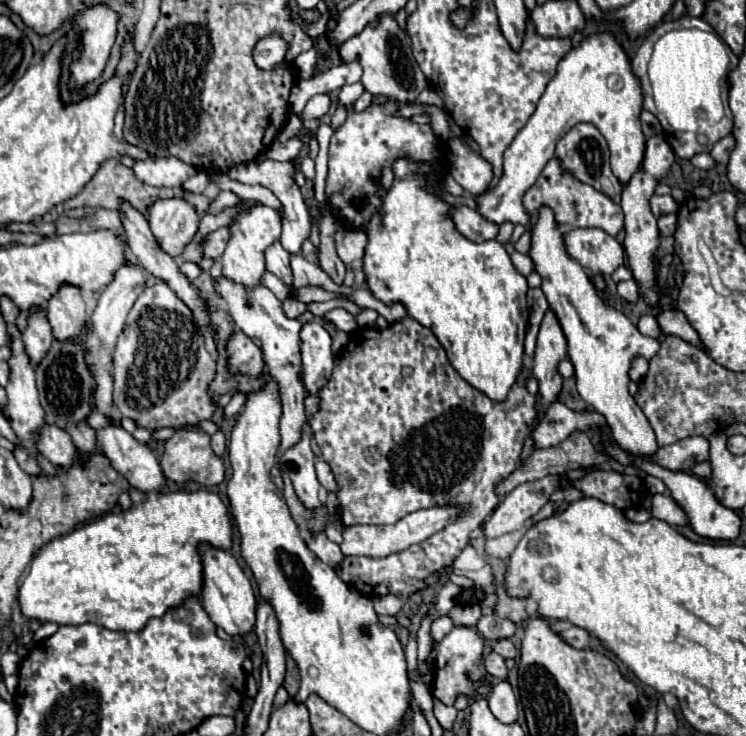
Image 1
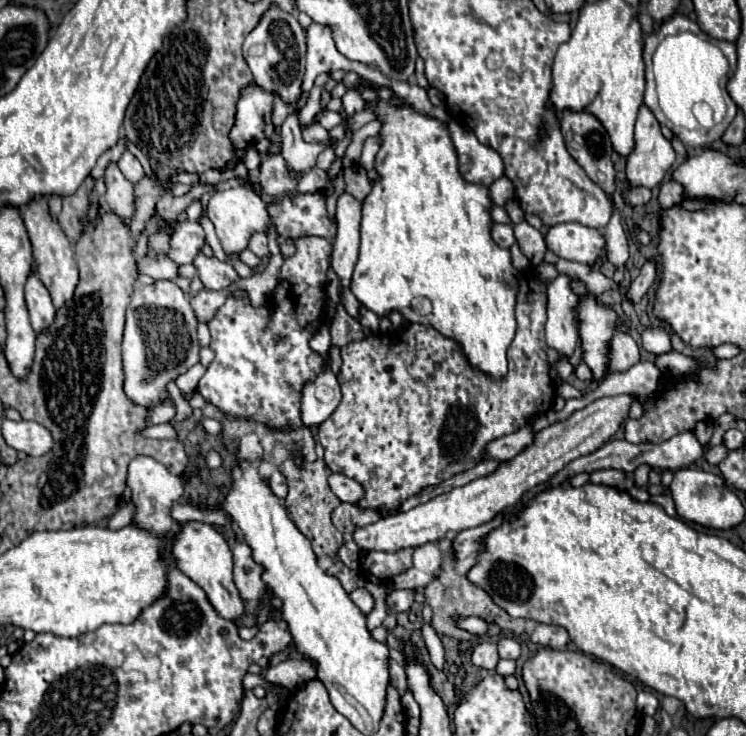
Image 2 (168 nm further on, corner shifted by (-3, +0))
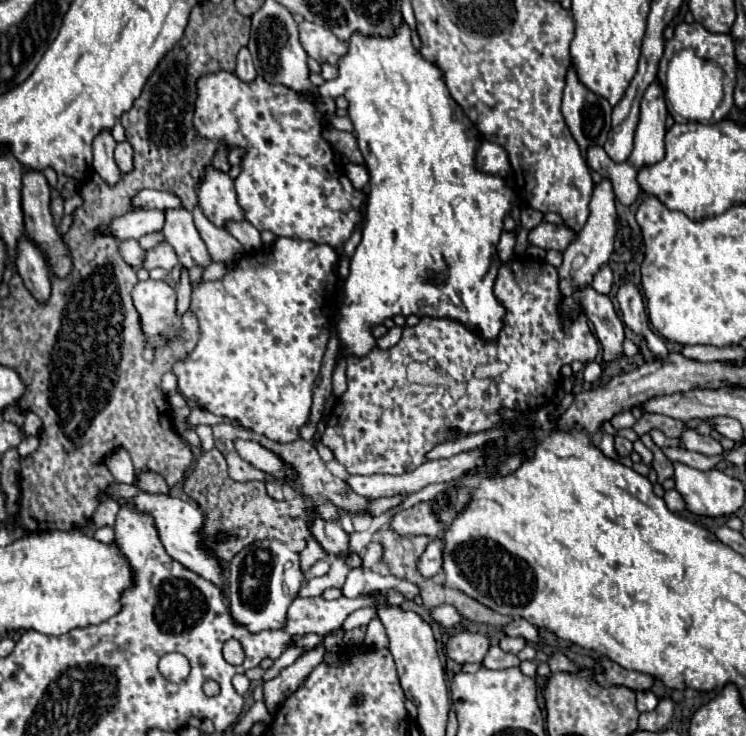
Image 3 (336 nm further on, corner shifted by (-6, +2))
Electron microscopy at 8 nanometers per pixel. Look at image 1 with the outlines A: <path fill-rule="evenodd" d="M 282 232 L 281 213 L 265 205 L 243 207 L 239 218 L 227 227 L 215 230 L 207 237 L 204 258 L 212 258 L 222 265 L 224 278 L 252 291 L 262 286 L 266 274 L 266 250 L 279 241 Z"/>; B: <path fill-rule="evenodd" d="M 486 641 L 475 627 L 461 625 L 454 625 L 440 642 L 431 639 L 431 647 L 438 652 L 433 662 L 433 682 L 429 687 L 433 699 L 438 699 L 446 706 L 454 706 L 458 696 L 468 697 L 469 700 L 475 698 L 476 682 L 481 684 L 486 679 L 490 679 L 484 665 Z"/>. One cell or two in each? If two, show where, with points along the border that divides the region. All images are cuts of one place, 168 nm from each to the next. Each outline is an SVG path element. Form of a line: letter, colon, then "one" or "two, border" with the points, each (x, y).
A: two, border (228, 226), (229, 239), (219, 260)
B: one

